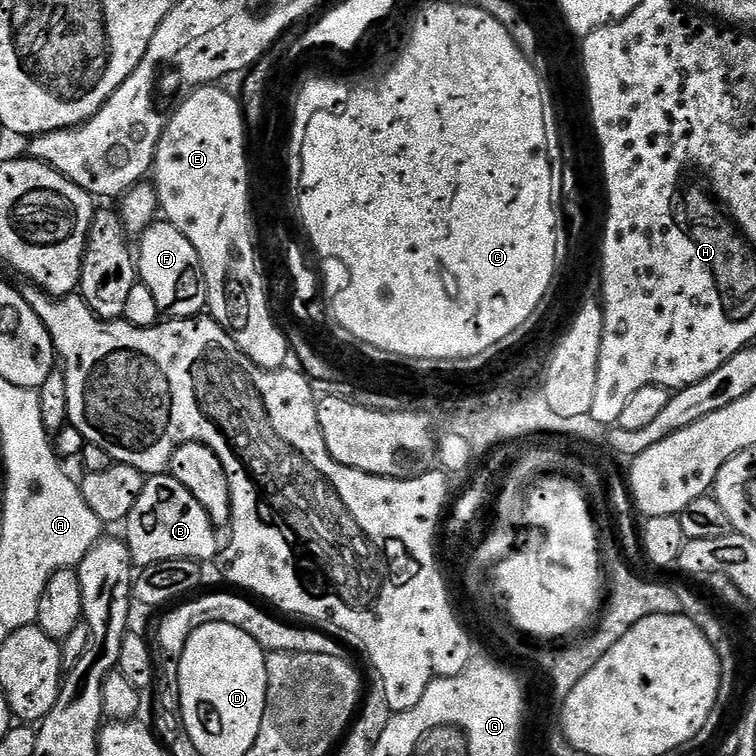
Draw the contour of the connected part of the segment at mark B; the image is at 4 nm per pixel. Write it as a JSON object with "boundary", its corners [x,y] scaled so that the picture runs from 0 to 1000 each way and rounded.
{"boundary":[[[226,627],[192,634],[190,647],[188,653],[183,653],[183,664],[177,664],[177,675],[169,681],[167,697],[167,718],[181,753],[226,741],[271,743],[287,739],[286,694],[272,675],[267,675],[262,659],[257,659],[257,653],[251,653],[251,648],[246,648],[246,643],[241,643],[241,638],[235,638]]]}

